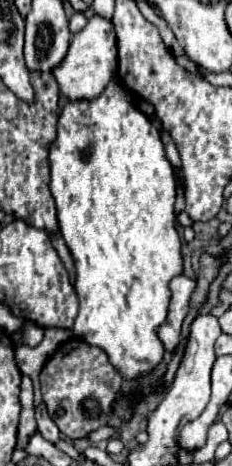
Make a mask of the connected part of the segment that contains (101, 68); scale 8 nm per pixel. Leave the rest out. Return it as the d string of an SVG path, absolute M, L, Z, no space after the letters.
M101 16L89 18L87 26L73 36L65 60L53 70L61 94L69 100L91 100L103 92L103 88L113 80L117 70L117 36L113 22Z

